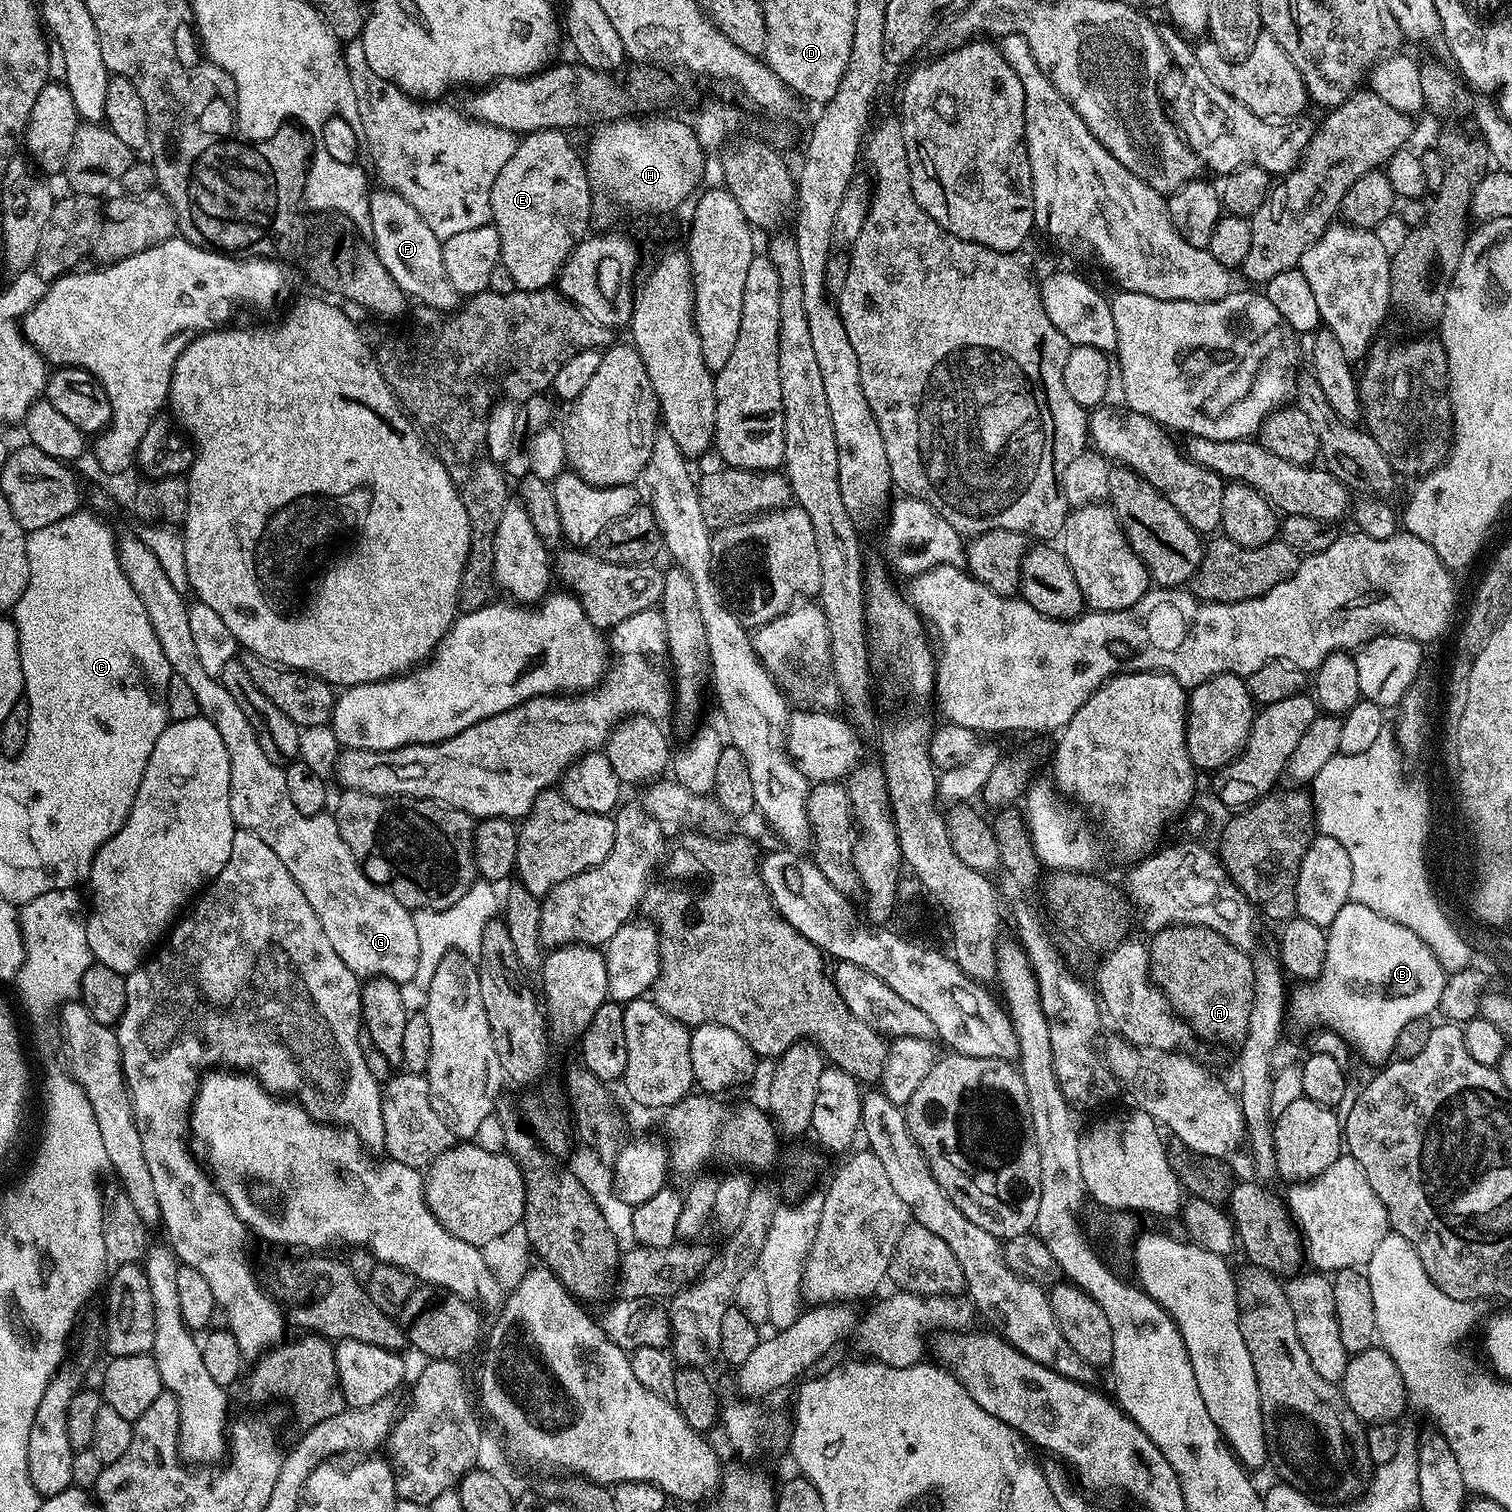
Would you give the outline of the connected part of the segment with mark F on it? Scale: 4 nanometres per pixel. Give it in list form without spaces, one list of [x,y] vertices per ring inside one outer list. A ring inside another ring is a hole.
[[[387,190],[373,191],[368,197],[367,223],[372,223],[370,243],[375,248],[380,261],[394,282],[417,305],[434,308],[439,312],[455,312],[462,303],[458,290],[454,290],[454,282],[450,282],[450,274],[446,274],[446,262],[442,262],[442,241],[426,226],[426,218],[406,202],[396,192]]]

